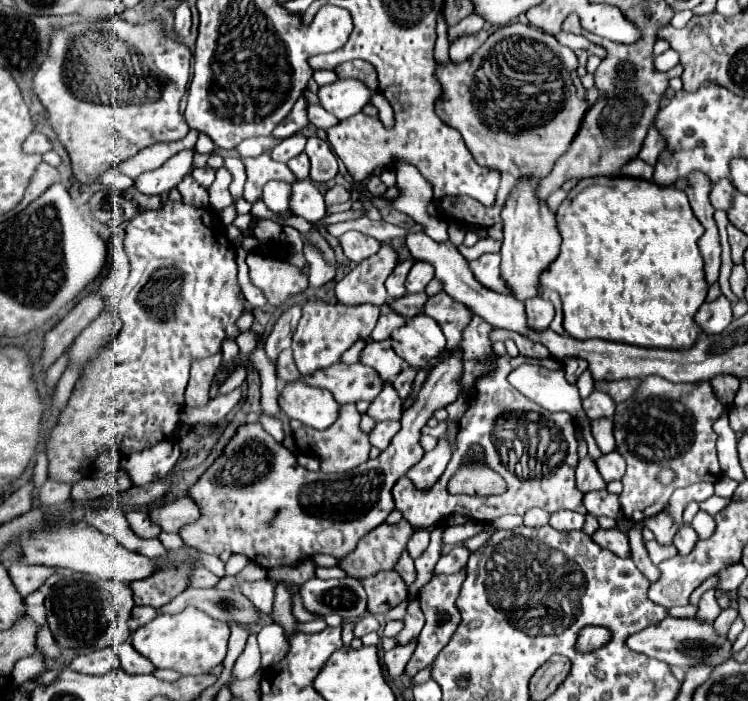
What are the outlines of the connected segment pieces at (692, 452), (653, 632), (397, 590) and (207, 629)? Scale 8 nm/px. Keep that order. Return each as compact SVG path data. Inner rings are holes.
M646 377L640 387L634 391L634 395L616 405L614 413L614 437L616 437L616 451L626 459L626 475L622 477L624 491L620 495L622 511L628 519L632 519L638 511L638 521L644 521L662 509L666 509L670 495L676 491L676 487L684 487L688 483L716 483L722 477L718 457L716 457L716 439L712 425L728 407L718 401L714 395L714 389L710 383L672 383L662 377ZM662 469L672 469L676 473L674 481L670 485L662 485L658 479L658 473Z
M666 617L660 623L650 625L644 631L638 631L636 635L630 635L626 643L636 653L644 653L648 657L654 657L658 661L664 661L668 665L676 665L682 669L692 669L700 663L708 663L716 667L732 657L732 641L728 641L726 635L718 635L712 623L706 623L696 617L690 617L690 619Z
M380 571L372 577L360 579L360 583L368 593L368 611L372 615L386 615L408 595L404 579L400 579L400 573L396 571Z
M186 607L176 615L158 613L156 619L138 627L132 633L132 647L150 659L158 669L176 669L182 675L204 675L226 657L228 637L230 627L226 623L216 621L194 607Z

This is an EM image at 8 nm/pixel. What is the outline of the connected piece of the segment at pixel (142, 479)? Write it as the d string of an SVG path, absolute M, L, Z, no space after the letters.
M158 443L148 451L128 455L120 461L120 467L128 473L132 485L144 485L152 479L168 475L180 457L178 443Z

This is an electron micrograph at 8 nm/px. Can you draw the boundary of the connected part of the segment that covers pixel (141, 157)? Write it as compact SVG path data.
M190 131L184 139L150 145L150 147L142 149L140 153L136 153L134 157L118 163L116 169L118 169L120 173L136 179L136 177L142 175L144 171L154 171L154 169L162 167L162 165L164 165L172 155L176 155L178 151L182 151L182 149L194 149L196 139L198 139L196 131Z

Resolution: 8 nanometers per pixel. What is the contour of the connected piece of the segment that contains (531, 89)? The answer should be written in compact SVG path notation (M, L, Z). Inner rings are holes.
M510 23L506 27L496 29L494 33L490 33L486 43L470 59L462 63L448 61L444 65L436 65L434 75L442 87L442 97L436 101L438 117L446 125L460 131L476 163L496 167L502 173L502 187L498 191L494 207L484 207L482 203L476 203L476 199L470 197L458 201L442 199L442 217L450 217L466 227L492 227L502 221L500 211L504 209L506 199L510 197L512 189L520 183L520 179L542 179L548 175L548 169L552 169L556 159L564 155L576 139L584 115L590 109L586 101L586 89L582 87L576 69L578 59L572 49L560 45L554 35L548 35L524 23Z

